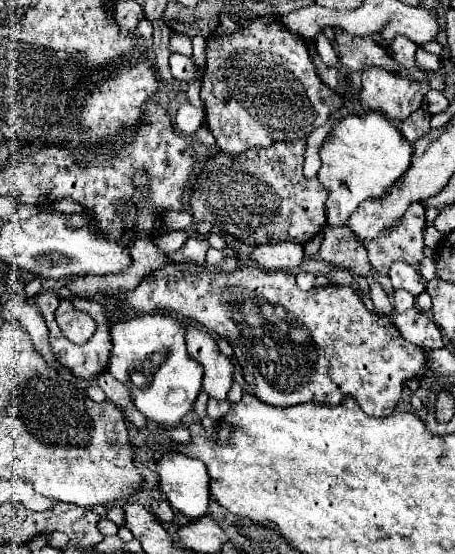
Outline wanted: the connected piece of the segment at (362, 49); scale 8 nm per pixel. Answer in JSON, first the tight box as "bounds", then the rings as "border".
{"bounds":[335,28,395,72],"border":[[[335,28],[335,40],[339,46],[339,62],[349,68],[349,72],[357,72],[369,66],[381,66],[389,72],[395,70],[393,58],[385,48],[377,46],[377,42],[369,36],[351,36],[341,28]]]}

